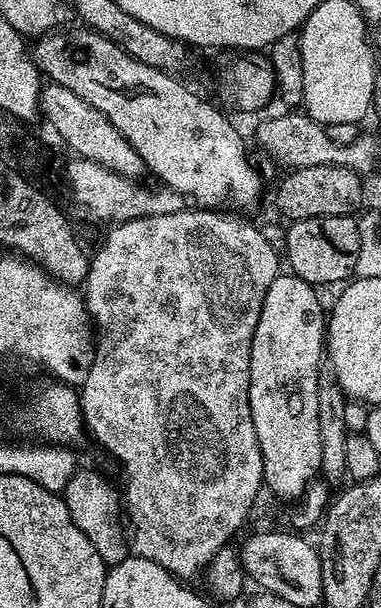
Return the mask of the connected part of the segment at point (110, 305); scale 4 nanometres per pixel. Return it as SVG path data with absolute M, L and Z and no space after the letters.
M184 207L173 215L149 215L148 217L138 217L132 221L121 221L110 226L107 238L103 241L103 246L90 258L87 266L87 280L85 282L85 300L87 311L91 315L95 335L95 358L93 367L89 367L89 375L84 379L81 388L78 390L79 406L83 409L83 423L89 437L92 437L105 452L111 453L111 457L123 468L123 485L121 484L121 501L125 506L125 521L129 526L129 549L136 557L144 557L150 561L155 561L165 571L169 571L173 576L180 579L195 577L204 572L207 564L213 559L215 550L222 549L224 545L232 540L231 536L238 531L242 525L248 524L247 516L252 506L253 498L256 496L258 488L263 483L263 460L261 459L261 447L257 443L257 431L253 427L253 415L249 407L249 375L251 374L251 348L253 347L253 335L257 327L257 319L261 319L261 307L265 303L265 291L269 291L269 283L273 283L275 277L281 273L281 257L276 249L269 247L265 239L262 228L257 224L250 225L247 221L242 221L239 217L226 217L223 211L212 211L206 207Z

